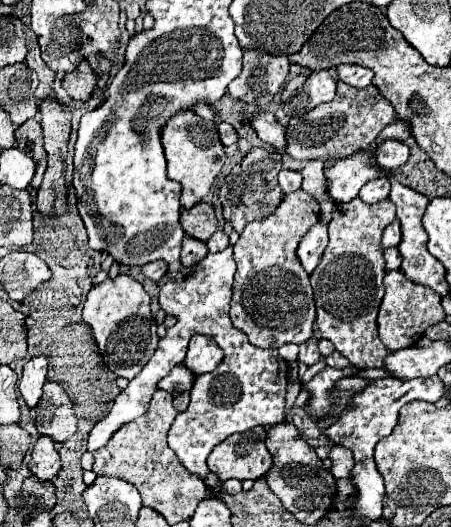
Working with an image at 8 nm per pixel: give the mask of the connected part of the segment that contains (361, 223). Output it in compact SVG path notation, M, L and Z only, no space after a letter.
M360 198L336 204L336 208L332 208L332 220L328 222L328 248L318 268L310 274L320 338L332 340L336 350L360 370L382 368L384 356L390 354L378 338L376 314L384 296L382 278L386 274L380 238L384 228L396 218L394 212L390 198L378 204L364 204Z

